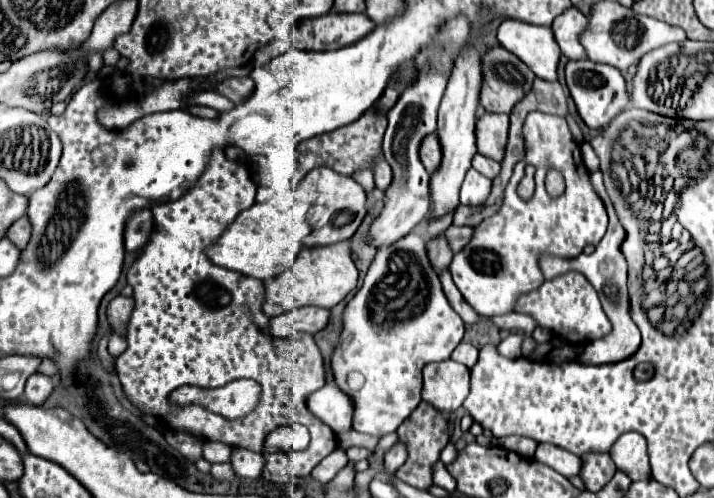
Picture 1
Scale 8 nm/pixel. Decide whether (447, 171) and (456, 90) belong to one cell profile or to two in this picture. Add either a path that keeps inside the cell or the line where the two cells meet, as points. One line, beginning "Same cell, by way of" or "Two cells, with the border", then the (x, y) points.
Same cell, by way of (450, 131)

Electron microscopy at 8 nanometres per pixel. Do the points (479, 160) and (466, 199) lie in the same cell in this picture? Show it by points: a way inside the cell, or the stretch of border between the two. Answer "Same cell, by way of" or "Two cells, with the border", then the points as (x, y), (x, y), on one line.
Two cells, with the border (472, 168), (476, 169), (479, 173), (482, 173), (483, 175), (485, 175), (485, 177), (488, 177), (492, 180)

